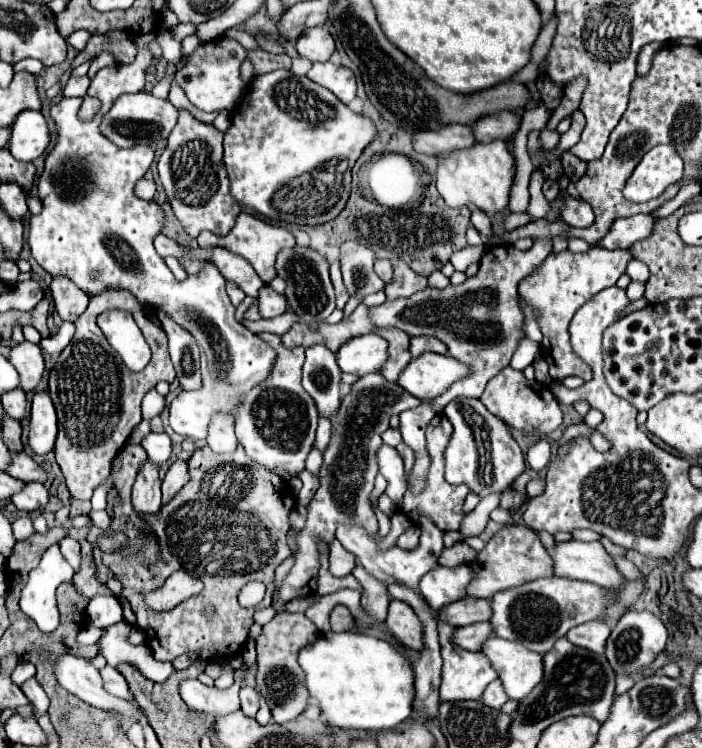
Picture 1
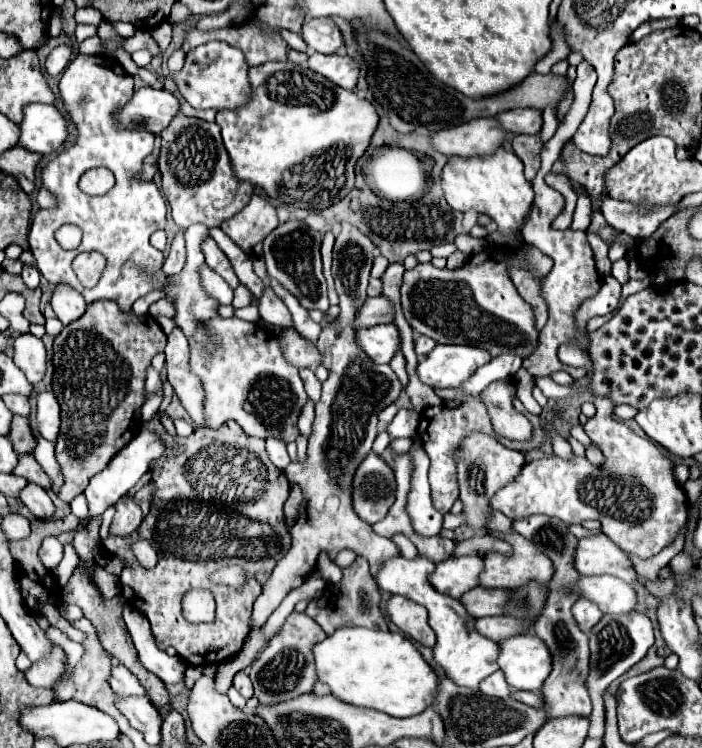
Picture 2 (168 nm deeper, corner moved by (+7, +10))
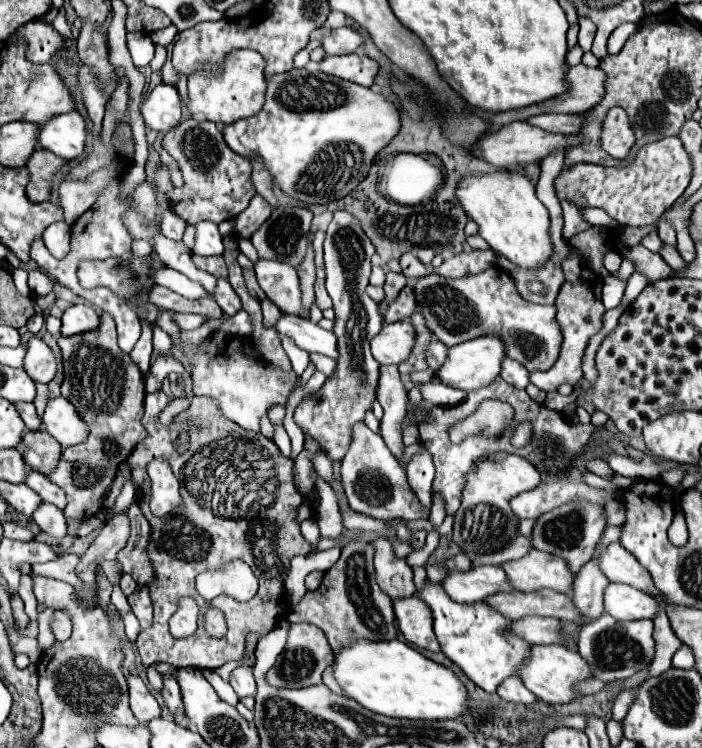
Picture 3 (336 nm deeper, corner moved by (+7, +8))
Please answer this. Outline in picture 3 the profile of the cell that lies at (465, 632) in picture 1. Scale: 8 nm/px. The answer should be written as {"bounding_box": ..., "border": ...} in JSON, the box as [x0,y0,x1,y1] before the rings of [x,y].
{"bounding_box":[509,616,563,644],"border":[[[525,616],[513,620],[509,630],[529,644],[563,644],[559,636],[561,622],[557,618],[543,618],[543,616]]]}

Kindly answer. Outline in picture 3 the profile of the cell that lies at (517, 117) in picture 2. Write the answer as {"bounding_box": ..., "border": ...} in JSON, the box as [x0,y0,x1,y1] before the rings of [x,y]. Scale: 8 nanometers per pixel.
{"bounding_box":[527,114,583,134],"border":[[[541,114],[527,118],[529,124],[551,132],[551,134],[577,134],[579,126],[583,124],[583,116],[567,116],[567,114]]]}

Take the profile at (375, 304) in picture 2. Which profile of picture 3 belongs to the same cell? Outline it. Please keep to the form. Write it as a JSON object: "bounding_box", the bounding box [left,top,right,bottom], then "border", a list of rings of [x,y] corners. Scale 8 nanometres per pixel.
{"bounding_box":[383,286,417,322],"border":[[[405,286],[405,288],[401,290],[401,294],[399,294],[393,302],[389,302],[389,306],[387,306],[385,314],[383,314],[383,322],[399,322],[399,320],[403,320],[405,316],[411,316],[415,308],[417,308],[415,296],[413,296],[411,288]]]}

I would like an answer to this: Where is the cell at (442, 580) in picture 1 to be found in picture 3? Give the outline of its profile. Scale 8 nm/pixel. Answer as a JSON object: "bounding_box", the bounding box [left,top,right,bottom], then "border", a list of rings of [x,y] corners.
{"bounding_box":[443,566,511,602],"border":[[[475,566],[465,572],[449,572],[443,580],[445,592],[455,602],[481,602],[495,592],[511,592],[501,566]]]}

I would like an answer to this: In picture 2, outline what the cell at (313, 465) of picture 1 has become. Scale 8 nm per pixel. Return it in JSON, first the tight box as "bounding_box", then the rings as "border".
{"bounding_box":[297,400,315,436],"border":[[[307,400],[305,406],[301,408],[301,414],[299,414],[297,426],[299,426],[299,430],[301,430],[305,436],[309,436],[309,428],[311,428],[311,424],[313,424],[313,406],[315,406],[315,402],[313,402],[313,400]]]}

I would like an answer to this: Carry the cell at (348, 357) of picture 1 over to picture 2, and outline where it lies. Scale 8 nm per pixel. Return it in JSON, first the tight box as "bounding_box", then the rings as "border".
{"bounding_box":[357,324,401,364],"border":[[[381,324],[373,328],[359,328],[357,342],[375,364],[389,364],[401,346],[399,330],[395,324]]]}

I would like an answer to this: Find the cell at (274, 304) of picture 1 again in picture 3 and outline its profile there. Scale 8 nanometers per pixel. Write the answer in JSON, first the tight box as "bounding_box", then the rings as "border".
{"bounding_box":[275,314,337,360],"border":[[[281,314],[275,324],[275,330],[287,338],[291,338],[299,348],[307,352],[319,352],[333,360],[337,360],[337,338],[333,332],[323,330],[311,320],[303,320],[293,314]]]}

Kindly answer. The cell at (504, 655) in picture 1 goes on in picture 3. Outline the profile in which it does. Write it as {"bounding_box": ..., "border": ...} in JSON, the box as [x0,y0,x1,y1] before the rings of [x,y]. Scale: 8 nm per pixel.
{"bounding_box":[517,644,589,704],"border":[[[547,644],[547,646],[533,646],[529,652],[529,658],[521,662],[521,668],[517,668],[517,678],[525,682],[525,686],[543,702],[547,704],[567,704],[575,700],[573,684],[589,678],[589,668],[579,652],[567,650],[567,646],[561,644]]]}

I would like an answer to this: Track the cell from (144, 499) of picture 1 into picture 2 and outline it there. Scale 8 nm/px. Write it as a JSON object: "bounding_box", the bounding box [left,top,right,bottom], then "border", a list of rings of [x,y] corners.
{"bounding_box":[109,496,143,538],"border":[[[125,496],[125,498],[121,498],[121,500],[117,502],[115,510],[117,510],[117,512],[115,512],[113,520],[111,520],[109,532],[115,534],[115,536],[121,536],[121,538],[131,536],[131,534],[139,528],[141,520],[143,520],[141,510],[137,508],[135,500],[133,500],[131,496]]]}

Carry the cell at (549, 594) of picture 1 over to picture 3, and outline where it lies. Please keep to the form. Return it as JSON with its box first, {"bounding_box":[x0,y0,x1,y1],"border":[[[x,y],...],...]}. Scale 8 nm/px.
{"bounding_box":[603,584,655,620],"border":[[[609,584],[603,594],[605,612],[617,620],[641,620],[655,616],[655,600],[637,588],[625,584]]]}

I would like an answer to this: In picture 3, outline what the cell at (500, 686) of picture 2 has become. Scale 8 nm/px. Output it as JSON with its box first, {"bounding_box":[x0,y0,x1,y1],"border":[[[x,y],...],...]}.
{"bounding_box":[497,676,537,706],"border":[[[515,676],[511,678],[505,678],[505,682],[501,682],[501,686],[497,688],[497,694],[507,700],[507,702],[515,702],[515,704],[525,704],[525,706],[531,706],[537,702],[537,696],[533,692],[529,692],[523,682]]]}

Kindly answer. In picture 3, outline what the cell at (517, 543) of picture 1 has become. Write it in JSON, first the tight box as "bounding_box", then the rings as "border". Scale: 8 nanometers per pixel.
{"bounding_box":[501,550,573,592],"border":[[[529,550],[521,560],[501,564],[509,584],[521,592],[533,592],[549,588],[555,592],[569,592],[573,586],[573,576],[567,564],[547,552]]]}

